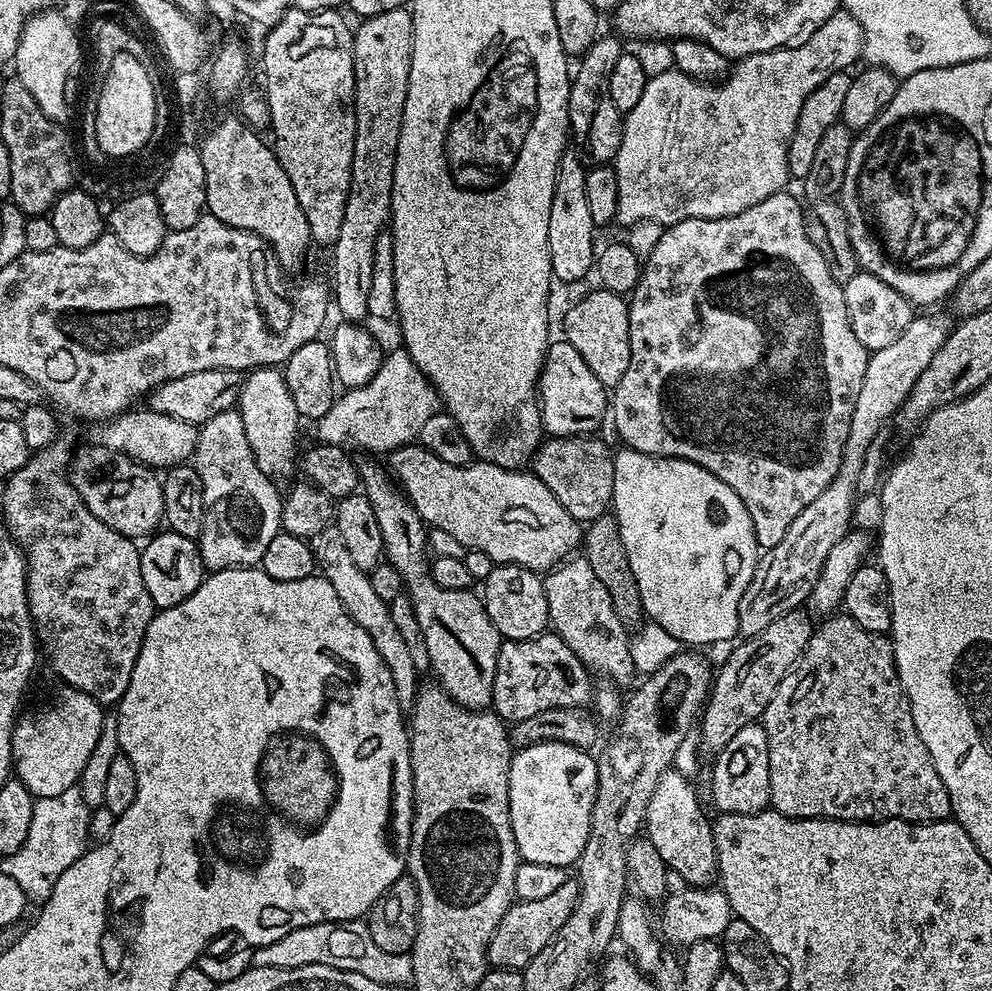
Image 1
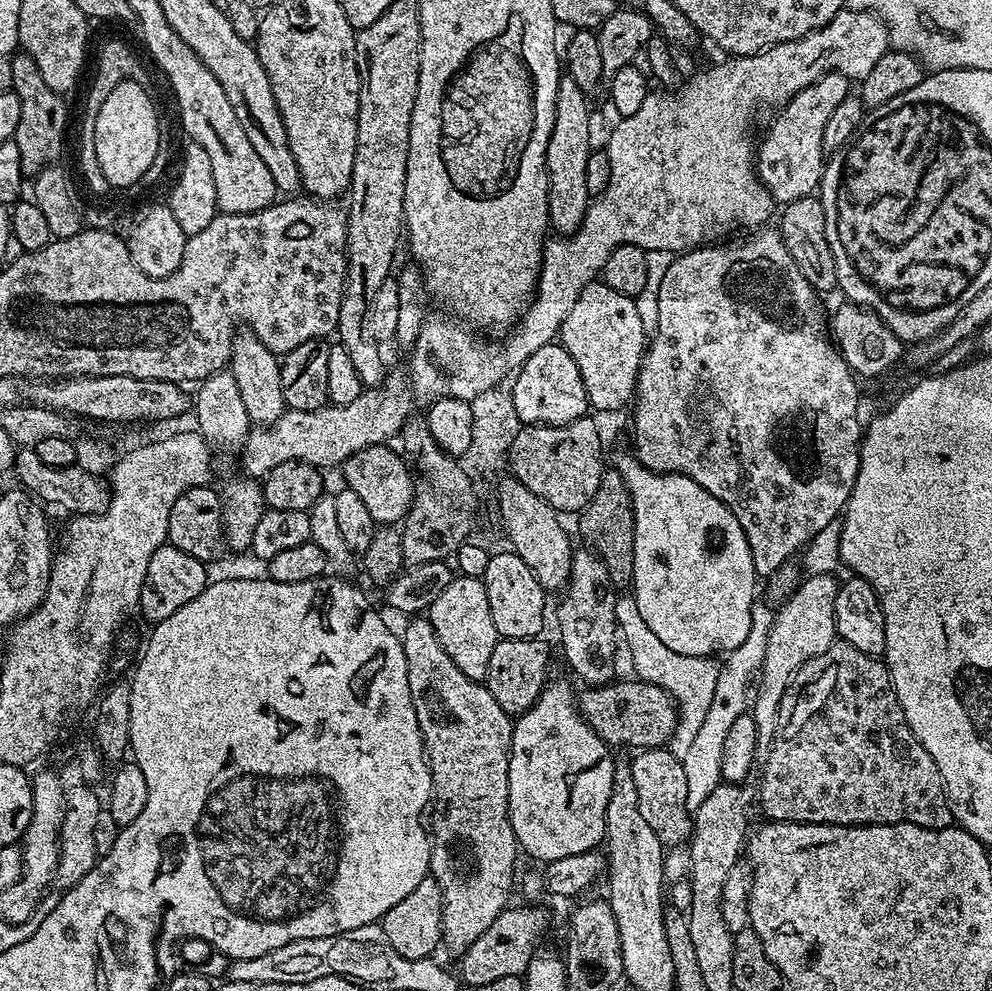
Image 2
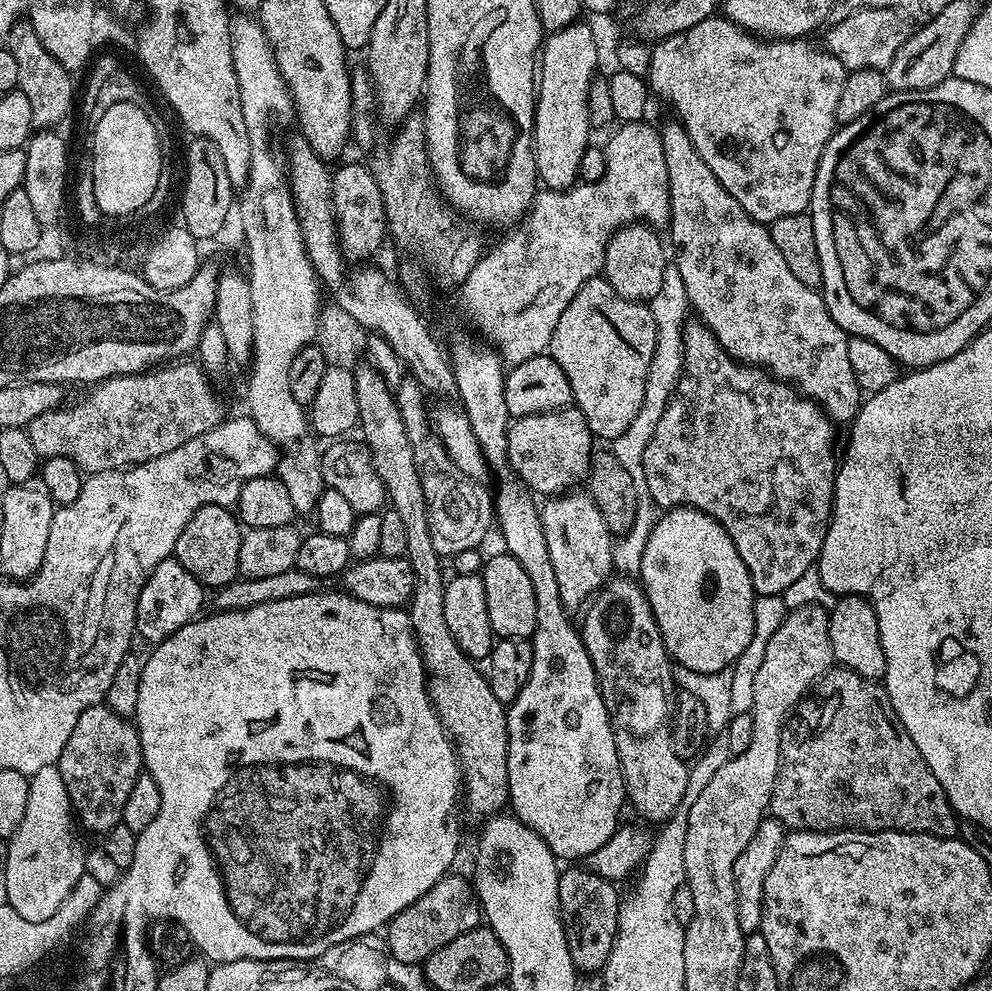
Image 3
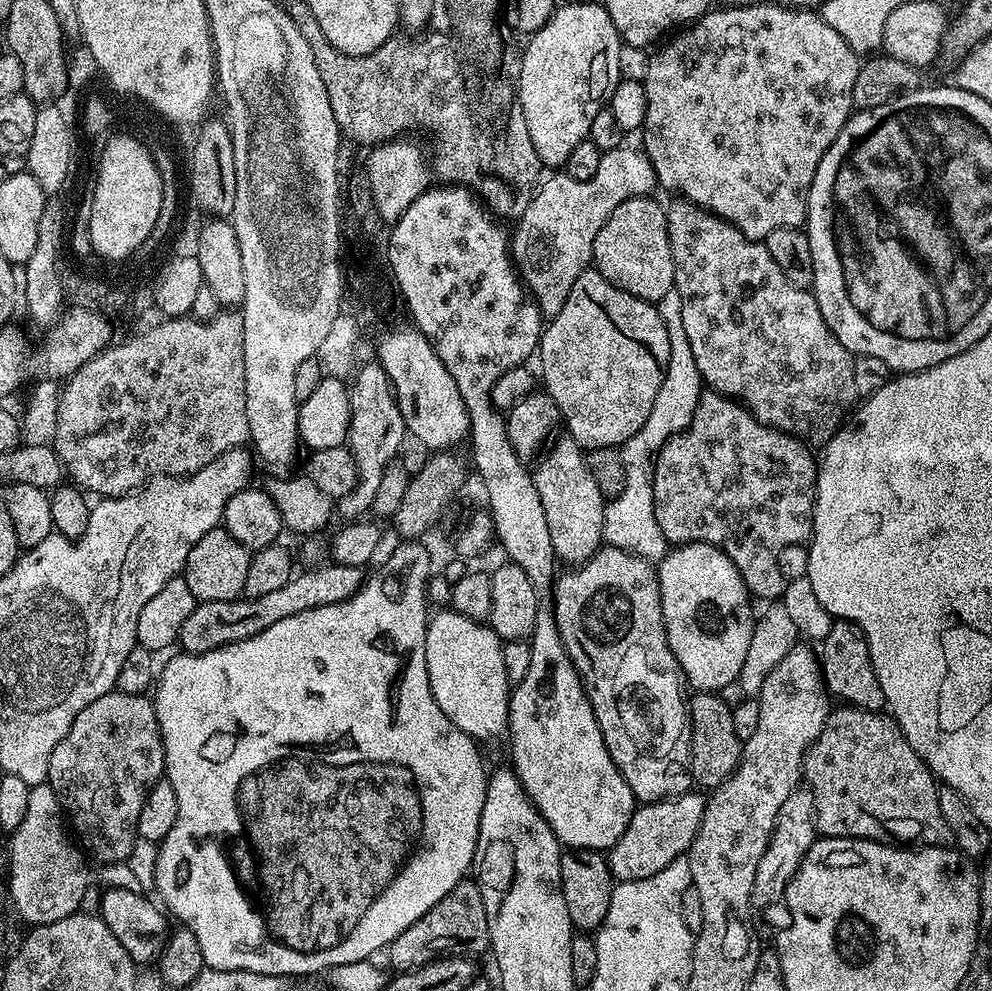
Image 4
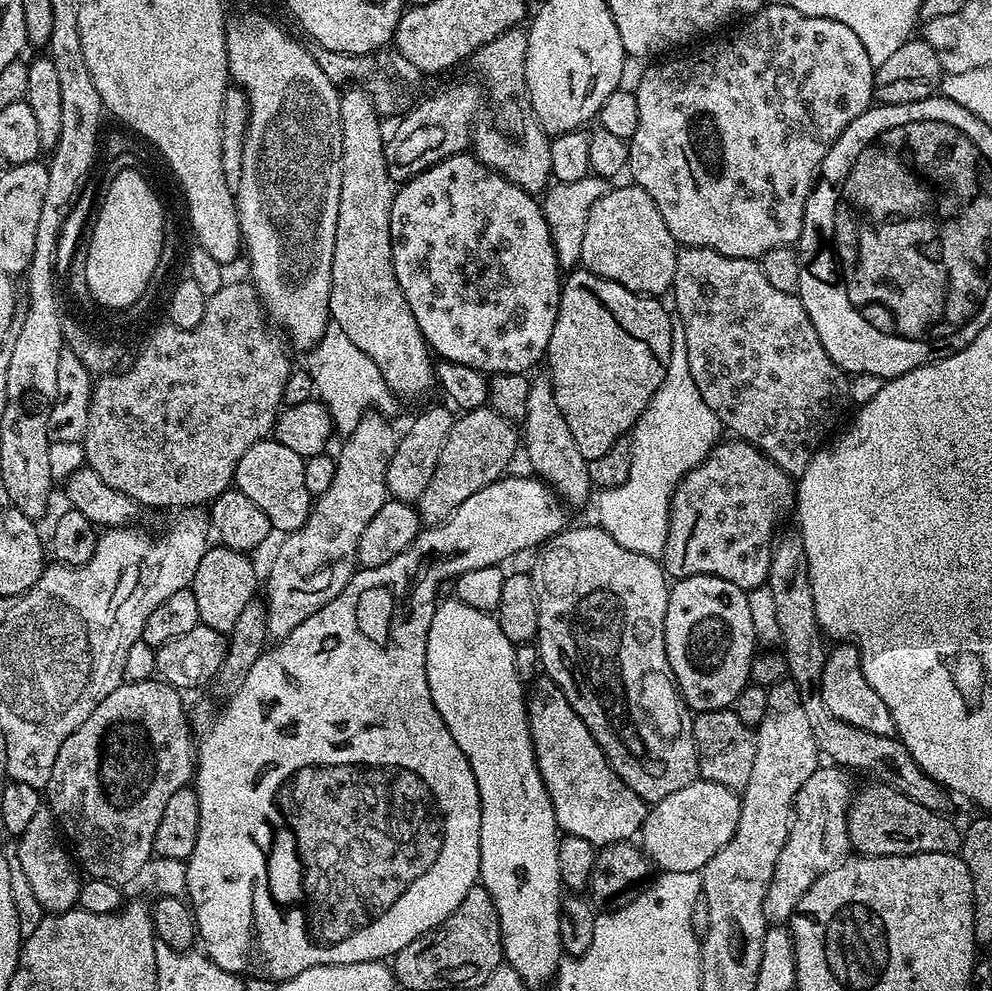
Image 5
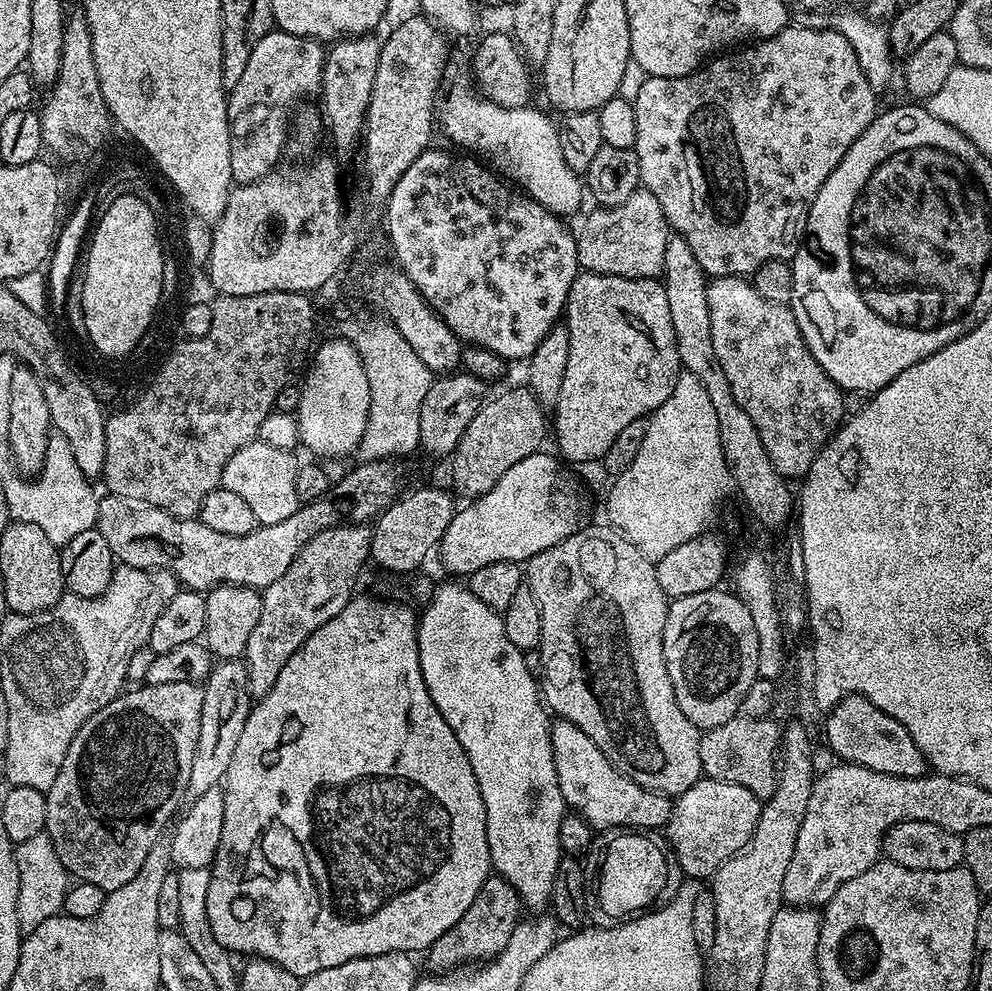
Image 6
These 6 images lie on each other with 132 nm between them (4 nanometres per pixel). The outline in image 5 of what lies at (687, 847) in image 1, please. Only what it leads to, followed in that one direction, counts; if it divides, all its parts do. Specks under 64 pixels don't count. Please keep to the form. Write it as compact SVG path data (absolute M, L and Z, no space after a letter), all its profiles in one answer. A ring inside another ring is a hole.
M591 526L592 528L565 527L559 536L552 536L535 553L536 561L530 567L534 594L538 602L538 630L534 641L540 654L540 668L543 675L553 680L562 694L566 694L566 702L574 706L574 714L586 722L586 730L598 742L598 746L604 751L608 765L646 802L655 802L666 798L666 794L674 794L674 790L682 790L682 786L690 786L690 782L698 779L696 770L696 743L692 733L692 717L676 680L672 676L672 667L666 654L666 642L664 641L664 627L666 626L666 606L668 605L668 589L670 587L669 577L666 575L661 561L652 560L646 554L634 554L634 550L626 550L626 546L618 546L610 534L606 534L603 528Z

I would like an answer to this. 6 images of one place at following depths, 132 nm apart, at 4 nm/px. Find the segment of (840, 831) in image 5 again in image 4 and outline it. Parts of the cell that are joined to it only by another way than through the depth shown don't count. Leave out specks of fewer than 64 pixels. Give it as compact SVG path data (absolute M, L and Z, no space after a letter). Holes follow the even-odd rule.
M797 787L796 791L791 792L786 798L786 802L782 802L782 810L778 810L778 818L770 834L770 842L758 862L758 874L754 874L754 890L752 891L753 909L768 908L771 904L779 905L783 901L784 891L790 878L794 878L802 858L817 839L814 798L807 787Z

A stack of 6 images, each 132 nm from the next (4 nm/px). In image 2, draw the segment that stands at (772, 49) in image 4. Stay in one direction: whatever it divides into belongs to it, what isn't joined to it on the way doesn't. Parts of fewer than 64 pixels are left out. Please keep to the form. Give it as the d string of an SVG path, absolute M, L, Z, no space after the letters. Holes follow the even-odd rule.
M827 72L822 78L818 78L818 82L806 86L806 90L794 94L794 98L790 98L787 104L773 115L777 116L773 118L772 125L765 130L764 137L761 140L759 137L758 147L754 152L754 171L764 189L772 195L772 199L777 205L783 206L798 198L806 198L819 189L826 163L822 134L826 131L826 122L831 117L833 110L842 103L842 98L850 95L848 87L850 87L850 81L843 72Z

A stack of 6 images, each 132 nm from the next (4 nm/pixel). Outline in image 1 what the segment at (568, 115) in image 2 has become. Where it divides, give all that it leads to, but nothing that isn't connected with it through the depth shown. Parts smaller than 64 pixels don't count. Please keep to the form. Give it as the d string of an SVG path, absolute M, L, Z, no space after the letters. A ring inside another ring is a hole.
M565 151L554 182L554 202L550 202L550 254L552 274L557 281L572 284L594 268L598 251L595 244L598 225L590 218L590 202L586 199L586 168L575 151Z

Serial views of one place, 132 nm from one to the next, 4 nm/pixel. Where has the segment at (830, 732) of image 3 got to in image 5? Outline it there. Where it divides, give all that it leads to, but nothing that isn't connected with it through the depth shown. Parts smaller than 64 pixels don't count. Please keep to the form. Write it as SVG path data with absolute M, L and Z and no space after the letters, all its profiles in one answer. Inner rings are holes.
M868 782L861 792L859 789L853 795L852 802L848 805L848 843L861 856L909 856L927 852L959 853L961 839L961 829L959 827L956 829L944 814L926 810L926 806L918 806L918 802L906 798L906 794L894 790L888 784Z

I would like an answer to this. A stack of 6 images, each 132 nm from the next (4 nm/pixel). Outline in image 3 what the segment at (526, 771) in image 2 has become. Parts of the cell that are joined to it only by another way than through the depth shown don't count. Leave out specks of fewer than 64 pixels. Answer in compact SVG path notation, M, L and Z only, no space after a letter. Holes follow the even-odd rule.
M507 474L494 488L494 524L500 528L503 547L513 556L534 585L534 598L538 606L536 633L532 641L532 673L522 686L518 698L507 705L508 714L508 798L511 815L530 826L546 846L564 862L580 862L602 842L611 838L621 823L620 811L626 808L624 775L620 769L618 750L614 746L612 719L608 717L606 702L602 702L600 683L590 662L590 654L580 637L573 617L562 606L550 550L546 550L546 534L542 534L540 510L533 493L515 475Z

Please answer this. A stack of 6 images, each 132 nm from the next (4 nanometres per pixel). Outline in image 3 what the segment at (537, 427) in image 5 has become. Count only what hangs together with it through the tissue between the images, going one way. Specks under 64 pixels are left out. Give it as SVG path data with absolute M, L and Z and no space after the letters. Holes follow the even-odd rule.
M584 490L545 499L539 510L542 534L546 534L546 550L550 550L550 562L554 565L562 606L569 613L579 613L613 575L612 531L606 526L606 518L602 518L598 506L594 506L591 496Z

